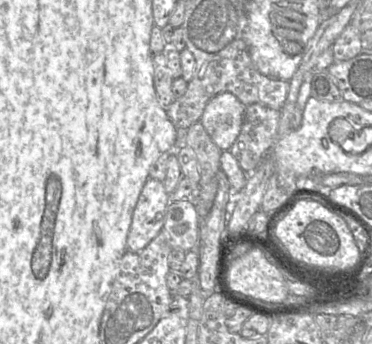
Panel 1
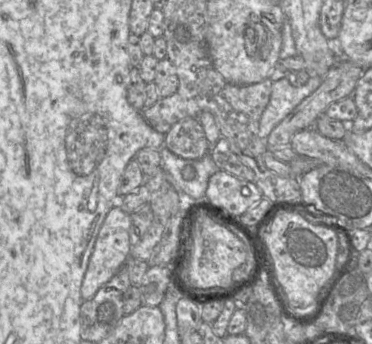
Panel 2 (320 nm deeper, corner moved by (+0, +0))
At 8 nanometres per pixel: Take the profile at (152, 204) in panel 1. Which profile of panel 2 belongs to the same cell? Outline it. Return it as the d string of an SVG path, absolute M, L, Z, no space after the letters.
M114 206L106 215L82 281L83 301L92 298L126 263L132 247L130 225L130 215L120 206Z

